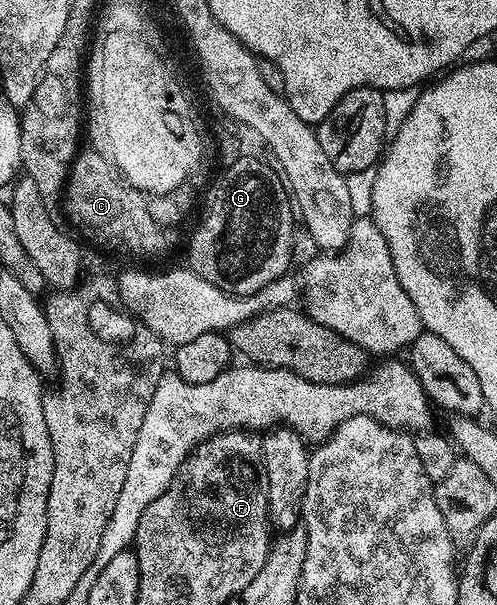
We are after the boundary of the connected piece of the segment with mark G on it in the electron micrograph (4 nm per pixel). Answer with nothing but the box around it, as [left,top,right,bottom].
[189,155,296,297]

